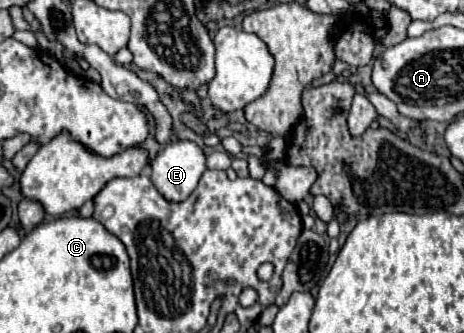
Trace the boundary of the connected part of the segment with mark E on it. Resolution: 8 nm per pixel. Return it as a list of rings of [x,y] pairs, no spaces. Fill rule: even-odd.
[[[190,140],[166,144],[150,164],[156,190],[172,202],[186,200],[206,170],[206,154]]]

